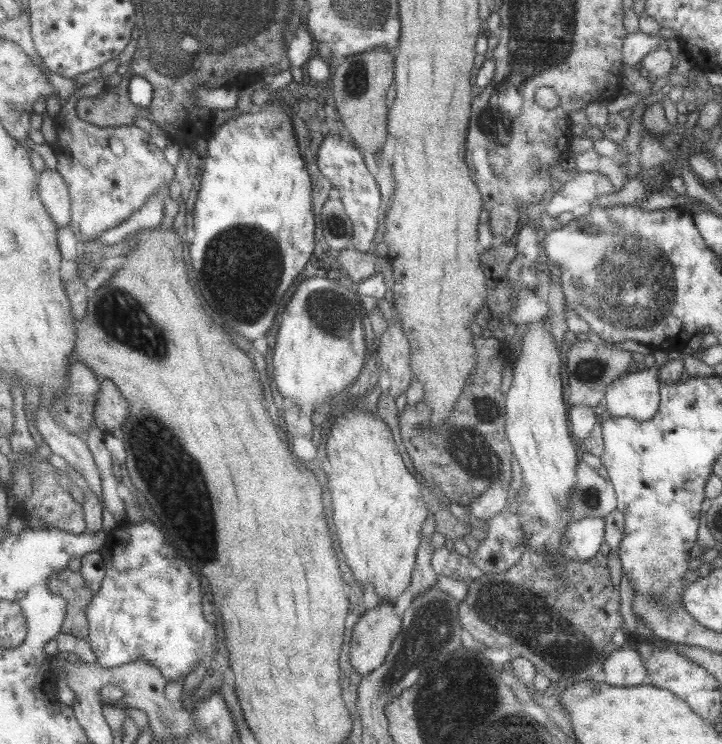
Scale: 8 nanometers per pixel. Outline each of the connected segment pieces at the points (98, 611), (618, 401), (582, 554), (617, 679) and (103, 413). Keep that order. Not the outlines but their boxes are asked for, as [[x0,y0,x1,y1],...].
[[87,518,217,686],[602,364,659,421],[559,516,604,560],[602,645,646,687],[94,379,130,433]]

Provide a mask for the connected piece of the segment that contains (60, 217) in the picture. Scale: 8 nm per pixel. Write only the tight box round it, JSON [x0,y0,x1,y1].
[39,169,72,228]

